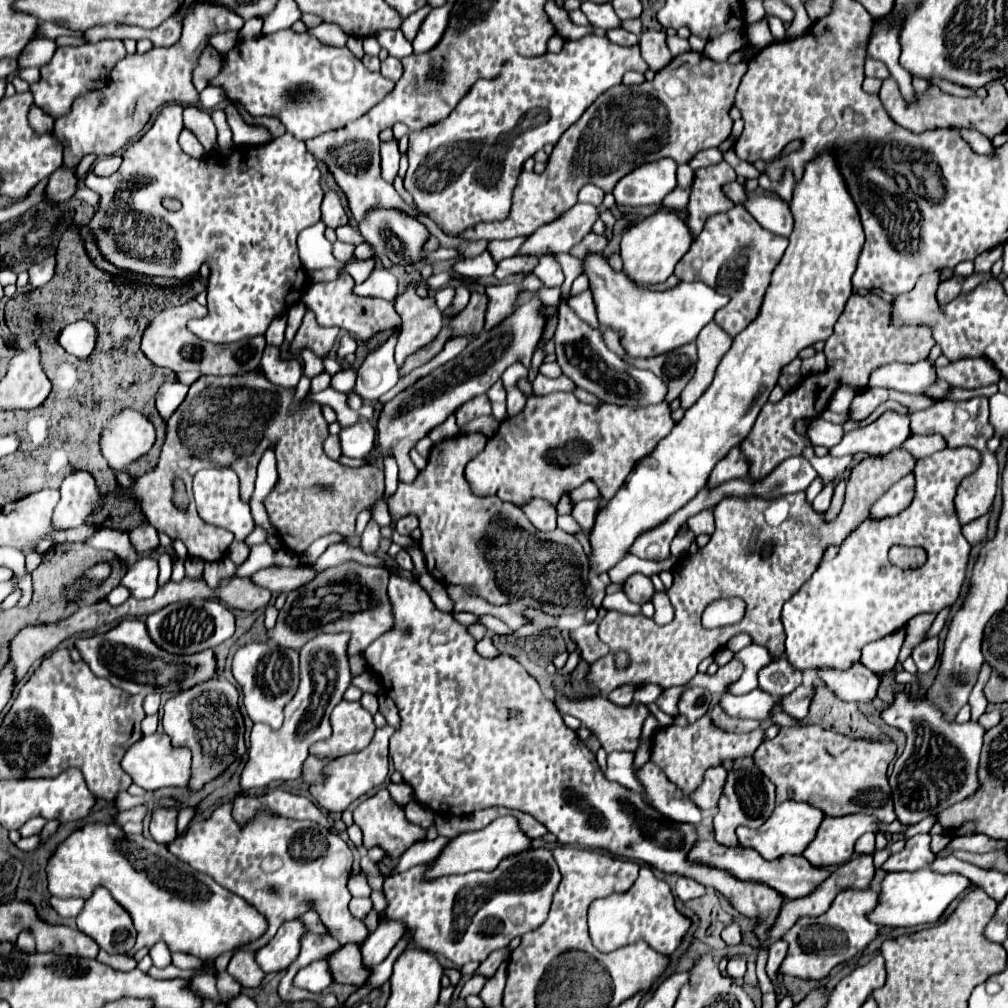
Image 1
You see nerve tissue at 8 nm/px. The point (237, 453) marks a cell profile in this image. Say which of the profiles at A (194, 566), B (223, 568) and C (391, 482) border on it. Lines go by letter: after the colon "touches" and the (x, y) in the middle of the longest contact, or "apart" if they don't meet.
A: touches (198, 558)
B: touches (217, 560)
C: touches (383, 481)

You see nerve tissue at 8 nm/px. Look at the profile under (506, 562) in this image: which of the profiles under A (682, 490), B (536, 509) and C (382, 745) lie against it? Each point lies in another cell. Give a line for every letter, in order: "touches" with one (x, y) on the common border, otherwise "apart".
A: touches (589, 565)
B: touches (531, 522)
C: apart

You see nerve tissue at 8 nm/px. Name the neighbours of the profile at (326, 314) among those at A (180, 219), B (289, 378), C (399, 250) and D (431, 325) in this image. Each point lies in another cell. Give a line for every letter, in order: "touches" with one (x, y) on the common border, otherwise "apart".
A: touches (305, 292)
B: apart
C: apart
D: touches (397, 313)

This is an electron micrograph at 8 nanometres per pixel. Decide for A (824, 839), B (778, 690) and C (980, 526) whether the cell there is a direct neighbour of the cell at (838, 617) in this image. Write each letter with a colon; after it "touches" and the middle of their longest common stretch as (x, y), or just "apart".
A: apart
B: touches (791, 664)
C: touches (965, 537)

